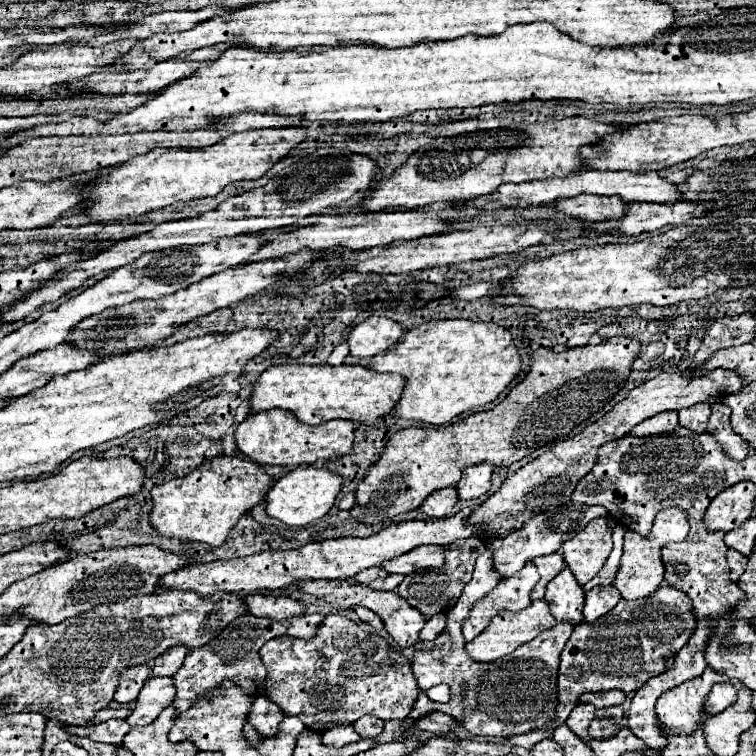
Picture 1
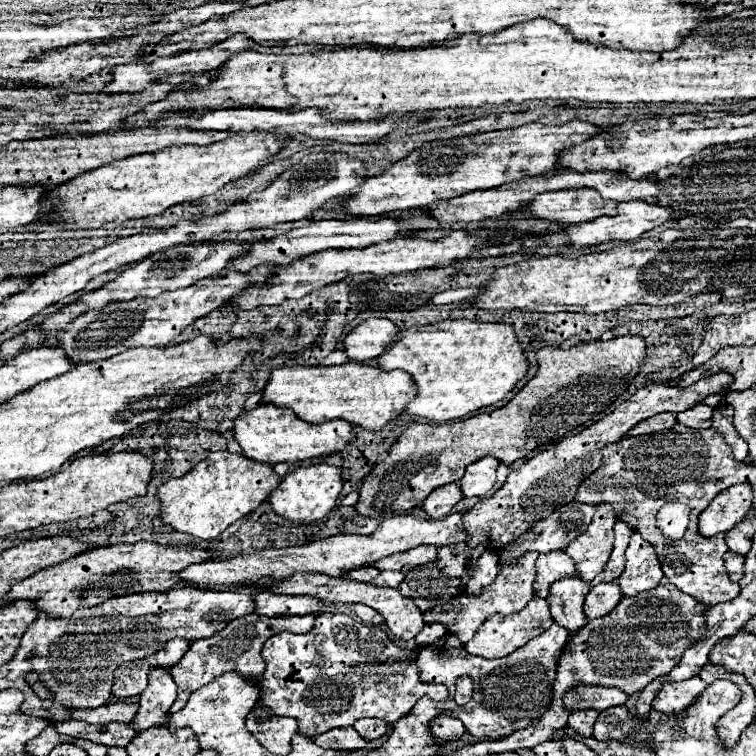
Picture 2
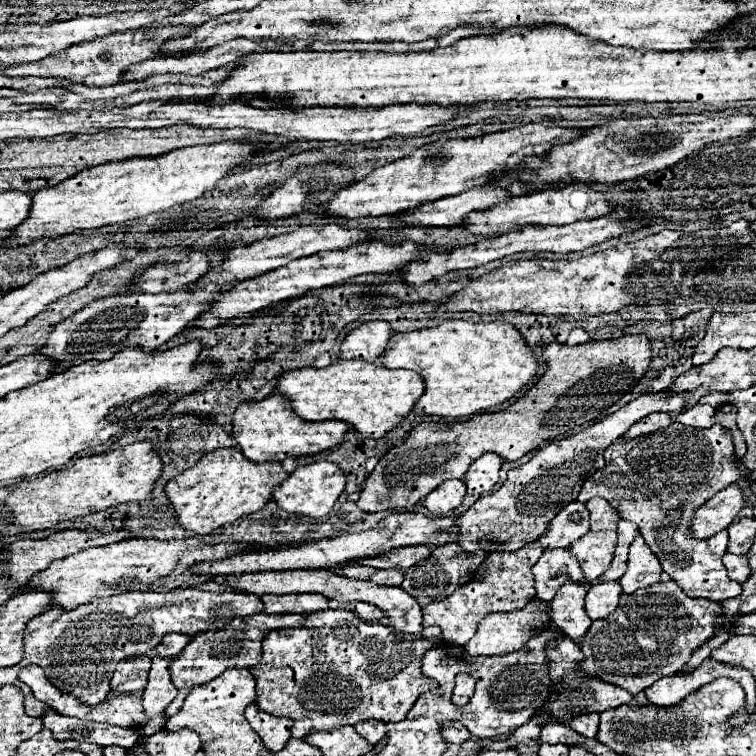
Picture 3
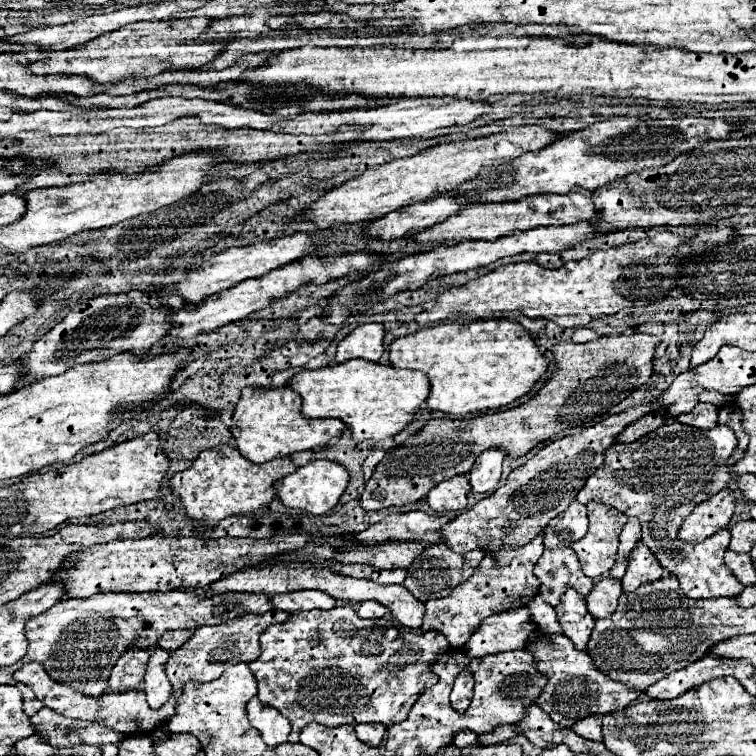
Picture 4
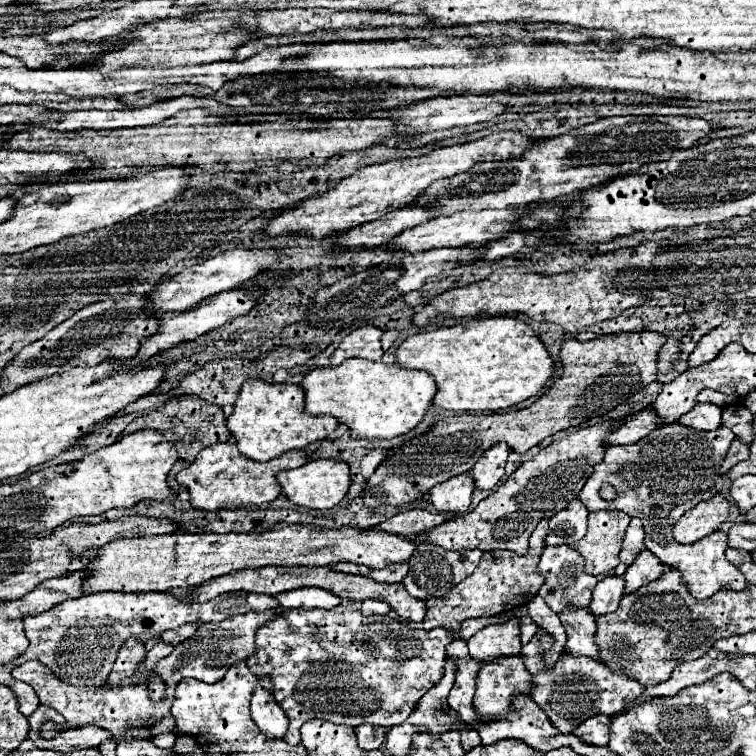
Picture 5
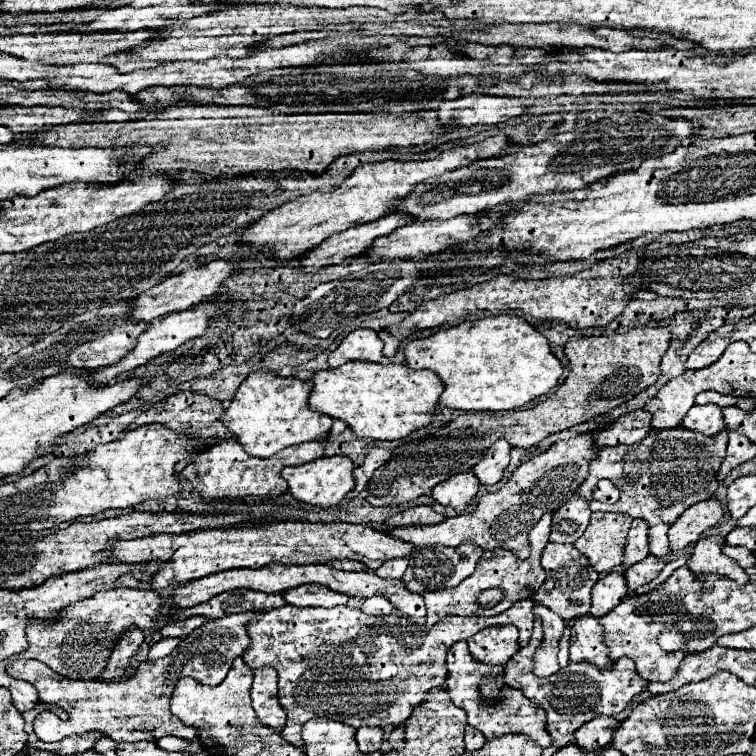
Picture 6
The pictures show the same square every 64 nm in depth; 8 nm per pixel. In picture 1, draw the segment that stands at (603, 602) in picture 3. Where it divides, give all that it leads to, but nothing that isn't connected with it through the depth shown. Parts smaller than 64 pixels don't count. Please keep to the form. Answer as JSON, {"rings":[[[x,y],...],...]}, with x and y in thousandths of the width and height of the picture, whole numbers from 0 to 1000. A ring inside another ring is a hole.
{"rings":[[[788,775],[775,783],[775,799],[772,799],[772,820],[786,823],[788,817],[807,810],[820,794],[820,783],[815,775]]]}

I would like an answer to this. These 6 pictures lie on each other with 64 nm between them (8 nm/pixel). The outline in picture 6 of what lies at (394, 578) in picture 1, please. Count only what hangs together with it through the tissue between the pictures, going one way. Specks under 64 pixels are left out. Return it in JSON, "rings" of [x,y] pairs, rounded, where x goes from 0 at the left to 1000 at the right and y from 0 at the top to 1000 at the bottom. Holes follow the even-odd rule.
{"rings":[[[521,738],[511,741],[500,754],[495,754],[503,765],[532,765],[540,749],[540,738]]]}

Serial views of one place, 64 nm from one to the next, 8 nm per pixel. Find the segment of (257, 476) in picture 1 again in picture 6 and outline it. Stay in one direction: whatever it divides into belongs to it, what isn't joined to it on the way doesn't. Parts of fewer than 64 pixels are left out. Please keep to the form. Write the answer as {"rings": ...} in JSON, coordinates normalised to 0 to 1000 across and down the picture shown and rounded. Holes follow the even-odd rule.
{"rings":[[[294,582],[286,590],[267,598],[267,608],[259,606],[241,622],[241,632],[246,632],[270,659],[312,659],[312,656],[370,656],[378,651],[381,640],[370,630],[370,622],[384,614],[402,614],[413,611],[423,603],[429,603],[431,582],[413,582],[413,587],[397,587],[392,593],[376,593],[376,598],[368,598],[365,603],[357,603],[354,608],[344,608],[336,603],[328,603],[315,582]]]}

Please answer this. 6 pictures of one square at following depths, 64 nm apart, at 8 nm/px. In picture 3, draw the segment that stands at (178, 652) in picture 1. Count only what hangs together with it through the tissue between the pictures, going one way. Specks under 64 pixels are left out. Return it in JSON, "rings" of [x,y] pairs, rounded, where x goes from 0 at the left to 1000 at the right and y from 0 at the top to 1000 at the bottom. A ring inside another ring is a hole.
{"rings":[[[222,839],[217,841],[217,847],[209,852],[209,865],[212,868],[222,868],[222,870],[230,870],[235,868],[243,854],[251,849],[251,841],[243,841],[243,839]]]}

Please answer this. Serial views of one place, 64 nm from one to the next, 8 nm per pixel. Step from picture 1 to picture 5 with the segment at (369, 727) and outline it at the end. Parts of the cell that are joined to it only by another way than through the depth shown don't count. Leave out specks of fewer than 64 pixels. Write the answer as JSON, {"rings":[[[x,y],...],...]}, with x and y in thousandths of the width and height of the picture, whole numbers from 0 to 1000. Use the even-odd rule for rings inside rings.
{"rings":[[[471,960],[471,974],[474,974],[474,987],[479,992],[497,992],[497,989],[505,989],[508,984],[508,963],[503,960]]]}

